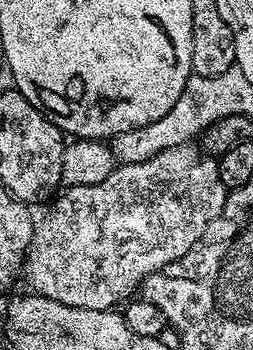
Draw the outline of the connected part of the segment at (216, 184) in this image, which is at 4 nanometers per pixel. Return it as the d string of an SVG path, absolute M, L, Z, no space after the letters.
M194 144L168 148L152 156L152 160L115 165L108 180L100 180L100 184L63 189L53 199L54 207L35 225L30 247L26 249L24 274L26 270L26 282L30 285L27 287L33 293L76 308L117 307L125 303L152 272L164 268L164 264L172 264L172 260L180 260L180 256L204 236L204 228L220 216L227 193L224 180L220 180L218 158L204 156Z

